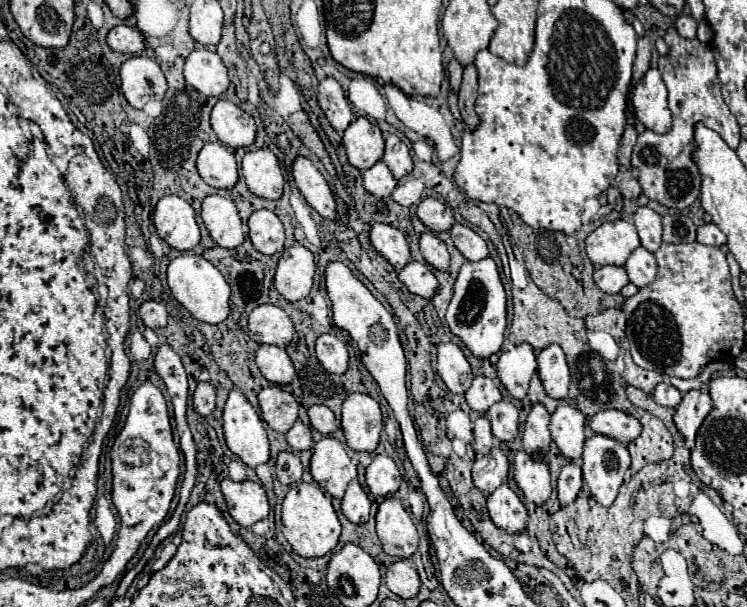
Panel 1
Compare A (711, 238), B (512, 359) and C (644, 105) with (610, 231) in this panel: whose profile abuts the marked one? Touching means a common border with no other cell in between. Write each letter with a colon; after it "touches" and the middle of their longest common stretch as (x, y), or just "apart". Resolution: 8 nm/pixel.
A: apart
B: apart
C: apart

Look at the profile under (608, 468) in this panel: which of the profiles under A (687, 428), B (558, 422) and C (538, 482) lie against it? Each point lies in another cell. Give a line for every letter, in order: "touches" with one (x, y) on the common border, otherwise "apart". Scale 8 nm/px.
A: apart
B: touches (583, 448)
C: apart

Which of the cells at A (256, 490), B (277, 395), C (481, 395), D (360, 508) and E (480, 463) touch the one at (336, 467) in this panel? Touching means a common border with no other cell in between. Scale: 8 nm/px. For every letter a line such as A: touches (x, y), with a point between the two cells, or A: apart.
A: apart
B: apart
C: apart
D: touches (346, 487)
E: apart

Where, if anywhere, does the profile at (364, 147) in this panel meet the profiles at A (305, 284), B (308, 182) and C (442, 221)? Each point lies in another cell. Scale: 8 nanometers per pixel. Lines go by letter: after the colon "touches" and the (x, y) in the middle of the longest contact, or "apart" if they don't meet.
A: apart
B: apart
C: apart

